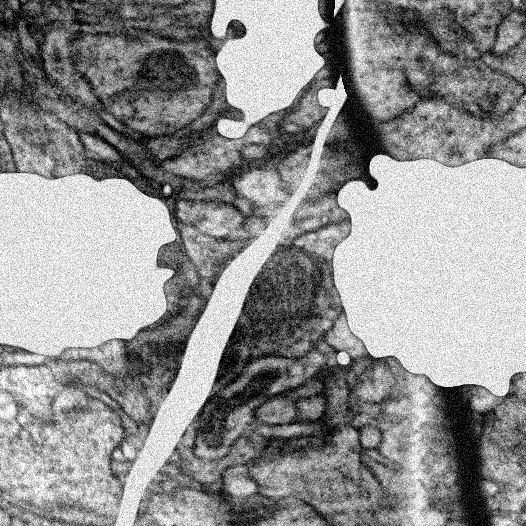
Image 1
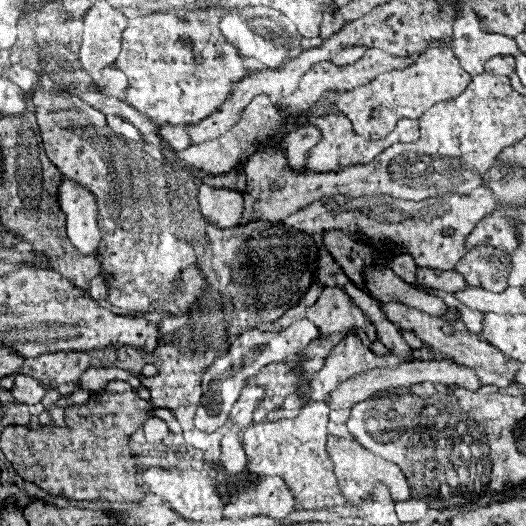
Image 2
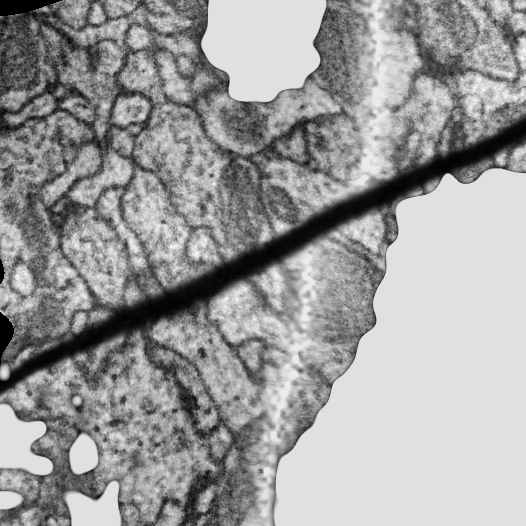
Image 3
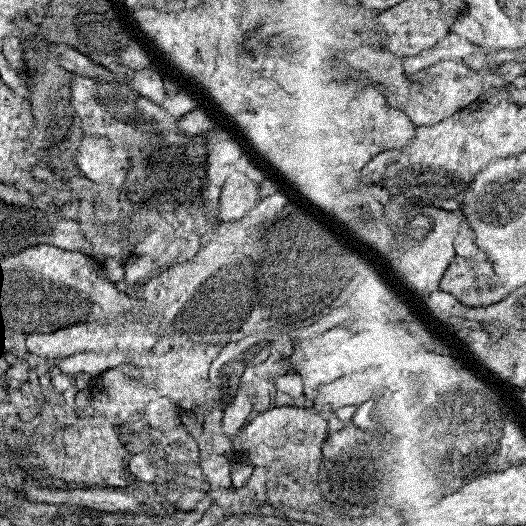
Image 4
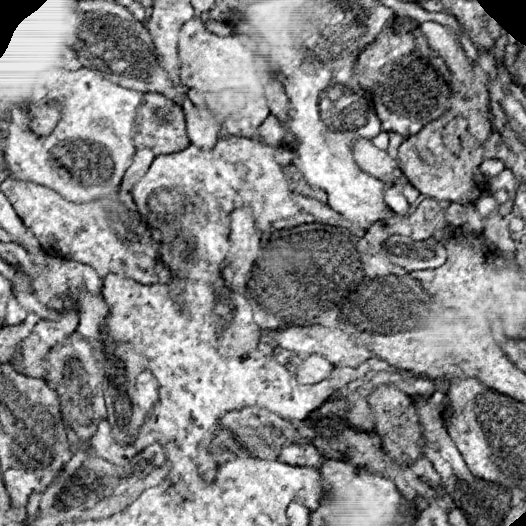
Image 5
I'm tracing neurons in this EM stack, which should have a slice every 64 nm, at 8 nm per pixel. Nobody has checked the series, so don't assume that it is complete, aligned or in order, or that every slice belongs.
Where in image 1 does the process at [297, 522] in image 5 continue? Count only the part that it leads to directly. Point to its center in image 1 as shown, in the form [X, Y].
[97, 149]

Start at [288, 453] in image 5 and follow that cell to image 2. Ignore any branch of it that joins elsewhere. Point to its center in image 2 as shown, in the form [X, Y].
[174, 137]

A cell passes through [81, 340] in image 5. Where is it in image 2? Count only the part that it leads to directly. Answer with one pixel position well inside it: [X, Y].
[332, 23]

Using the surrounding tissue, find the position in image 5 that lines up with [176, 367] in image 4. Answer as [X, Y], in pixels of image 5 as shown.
[460, 290]

